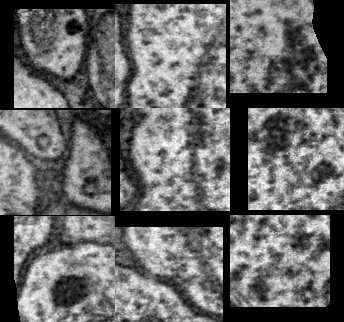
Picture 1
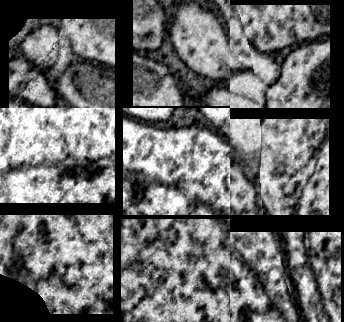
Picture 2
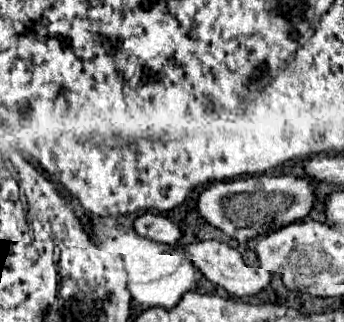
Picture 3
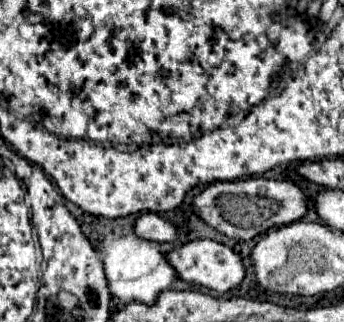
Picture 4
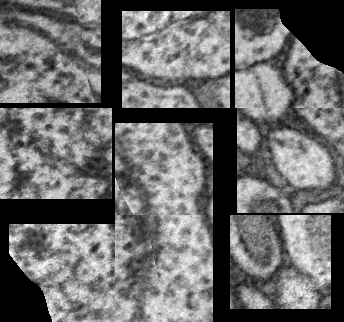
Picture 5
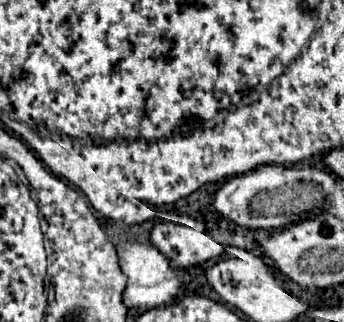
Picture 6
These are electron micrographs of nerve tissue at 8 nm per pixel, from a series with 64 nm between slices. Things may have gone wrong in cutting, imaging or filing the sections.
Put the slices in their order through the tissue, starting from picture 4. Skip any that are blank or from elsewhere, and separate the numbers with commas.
4, 3, 5, 2, 6, 1

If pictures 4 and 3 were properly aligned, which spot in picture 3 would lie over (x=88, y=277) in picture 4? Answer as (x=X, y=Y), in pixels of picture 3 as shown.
(x=107, y=279)

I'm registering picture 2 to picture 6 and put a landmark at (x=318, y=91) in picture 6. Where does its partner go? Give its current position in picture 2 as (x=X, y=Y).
(x=7, y=131)

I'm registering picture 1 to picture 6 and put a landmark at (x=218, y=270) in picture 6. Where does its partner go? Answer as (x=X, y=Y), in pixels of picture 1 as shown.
(x=60, y=153)

